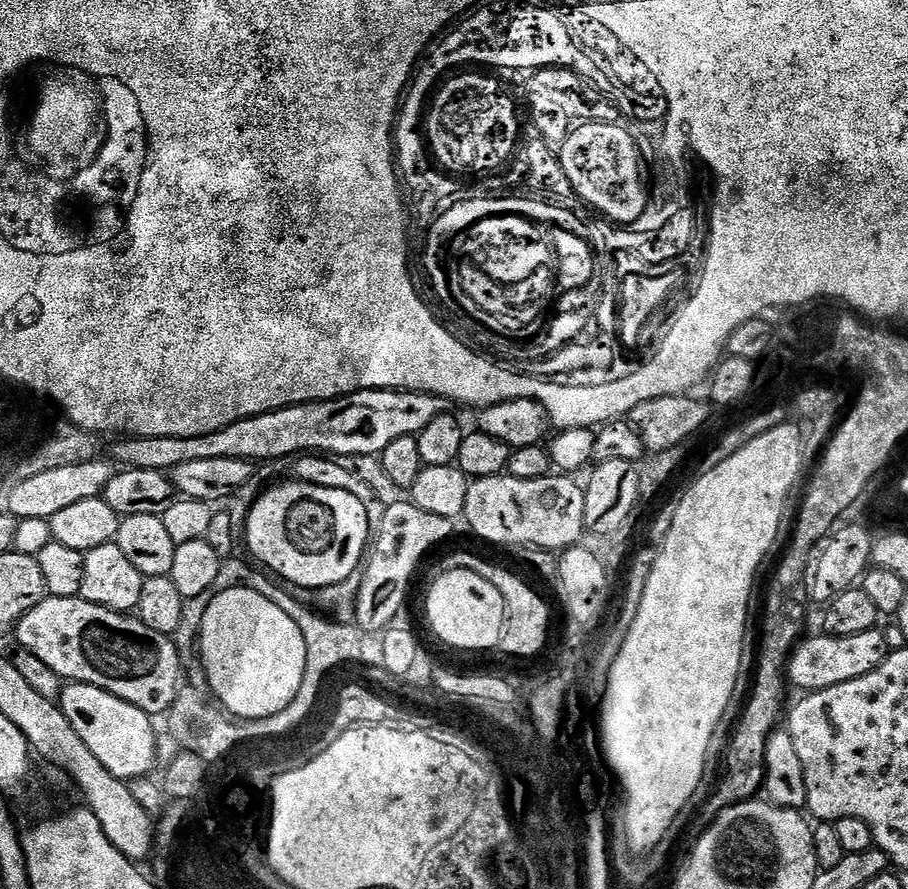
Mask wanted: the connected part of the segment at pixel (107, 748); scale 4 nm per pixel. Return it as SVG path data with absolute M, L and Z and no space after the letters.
M68 682L60 689L60 709L70 718L70 726L78 730L78 738L90 746L90 754L119 780L131 782L138 776L149 775L156 761L157 730L152 729L153 717L138 710L130 702L102 690L98 686Z

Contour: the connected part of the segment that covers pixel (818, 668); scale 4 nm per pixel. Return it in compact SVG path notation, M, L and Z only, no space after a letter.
M879 627L866 630L853 636L830 636L819 634L801 639L793 653L786 661L786 676L801 693L820 692L823 688L838 686L842 682L850 682L854 678L862 678L870 674L870 670L878 670L889 654L889 646Z

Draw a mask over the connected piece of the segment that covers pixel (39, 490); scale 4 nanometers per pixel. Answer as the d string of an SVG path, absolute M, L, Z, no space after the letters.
M97 458L82 465L63 466L13 483L12 490L7 493L7 511L11 512L17 521L26 518L49 521L54 514L58 514L58 510L66 510L66 506L74 506L74 502L86 502L86 498L100 496L114 475L114 468L111 468L113 465L105 460Z

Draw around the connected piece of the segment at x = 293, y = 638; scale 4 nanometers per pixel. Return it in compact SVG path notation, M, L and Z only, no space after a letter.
M248 588L215 593L211 599L204 608L200 627L200 660L208 675L213 697L241 721L270 718L290 708L302 686L307 668L306 642L297 623L269 598Z

